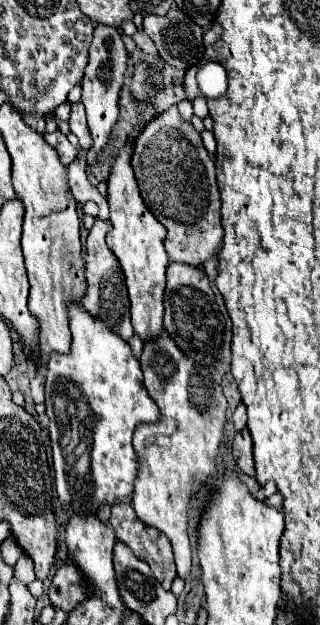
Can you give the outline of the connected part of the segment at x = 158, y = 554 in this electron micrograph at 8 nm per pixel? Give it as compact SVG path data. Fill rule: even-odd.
M117 502L117 504L111 508L111 520L109 520L109 522L111 522L113 530L115 530L117 540L121 540L123 544L127 544L139 560L147 562L147 564L151 566L155 578L161 582L161 586L163 586L165 590L171 590L171 584L173 584L173 580L175 580L177 574L175 574L175 560L173 560L173 550L171 550L169 538L167 538L165 534L161 534L157 528L145 526L145 524L137 518L137 514L135 514L135 510L131 508L129 502Z

